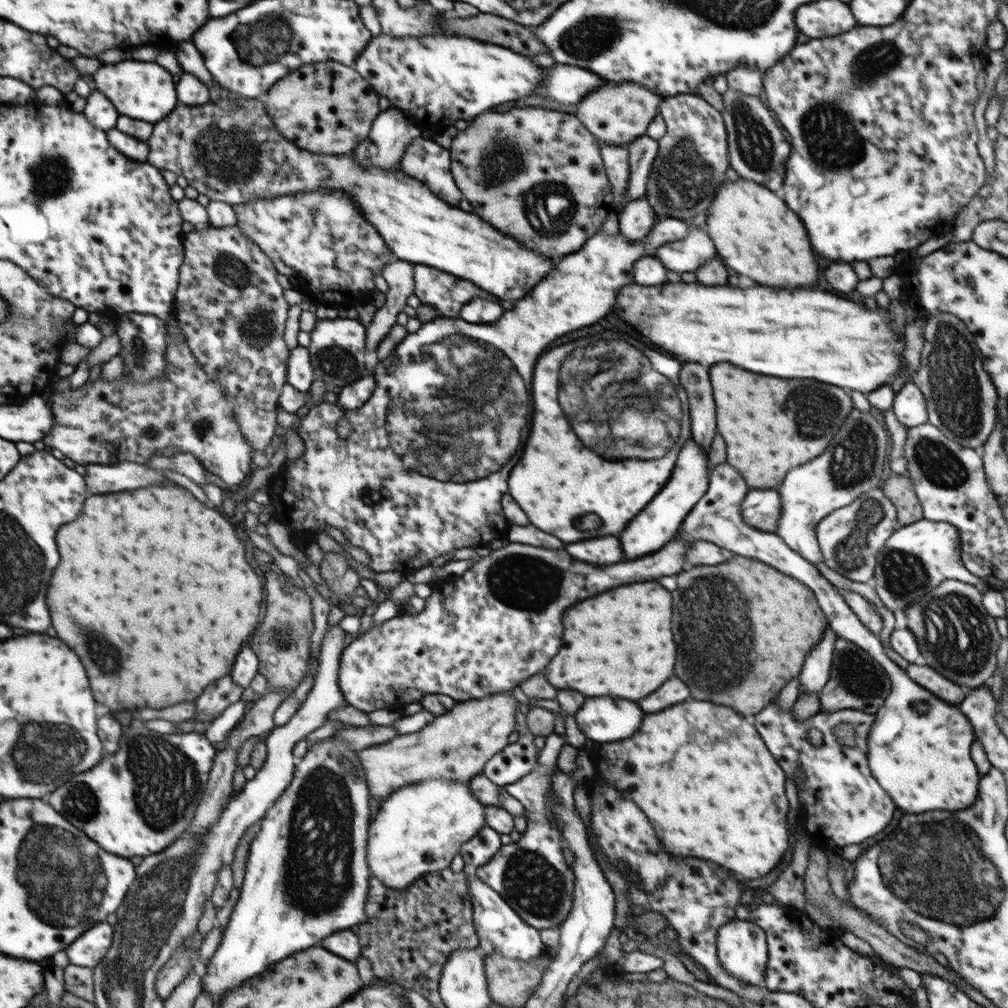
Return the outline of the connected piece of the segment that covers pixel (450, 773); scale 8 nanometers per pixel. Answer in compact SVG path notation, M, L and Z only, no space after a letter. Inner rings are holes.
M511 691L498 692L480 699L466 699L456 702L454 708L442 715L434 717L434 721L426 725L421 731L413 734L399 735L385 744L374 745L357 754L363 767L366 786L370 790L369 796L384 802L391 794L402 786L414 783L444 778L473 783L474 779L483 773L486 764L498 752L509 746L510 735L516 729L516 710L519 702Z

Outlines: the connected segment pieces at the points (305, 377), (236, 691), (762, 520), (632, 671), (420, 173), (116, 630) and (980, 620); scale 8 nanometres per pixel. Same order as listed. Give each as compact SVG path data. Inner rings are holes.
M298 345L291 350L287 362L286 380L295 390L306 394L314 380L314 370L310 362L308 348Z
M226 678L226 682L218 682L218 686L210 686L210 690L206 690L206 694L202 694L202 698L198 698L196 715L193 719L208 726L230 704L240 700L243 691L230 678Z
M750 489L741 504L744 522L756 530L775 533L780 521L782 500L774 489Z
M636 582L602 592L602 596L588 598L570 606L562 618L564 644L558 656L544 668L544 678L556 690L578 690L584 696L612 696L626 700L640 700L654 692L662 682L672 676L676 662L676 644L670 630L672 624L672 598L656 582Z
M416 137L400 158L399 170L430 187L442 201L460 206L462 191L452 176L450 151L434 140Z
M150 486L150 488L116 492L116 494L90 496L90 502L86 502L86 514L82 514L78 522L70 522L70 526L62 530L62 538L58 538L58 542L62 542L62 566L58 566L58 574L54 574L54 586L50 586L50 610L54 610L54 630L58 632L56 634L58 638L70 642L70 646L74 646L74 650L78 650L82 658L86 658L86 670L90 670L90 682L94 682L94 694L98 694L98 702L110 708L107 710L109 712L168 708L180 702L194 700L204 692L206 686L216 684L216 680L230 674L238 650L242 648L244 642L248 642L250 634L260 622L262 588L260 588L260 578L254 574L252 566L244 560L246 556L244 542L238 540L234 526L220 512L202 506L184 488Z
M948 579L941 582L916 604L905 608L906 628L915 634L916 643L926 658L926 664L944 678L966 688L987 684L997 669L996 651L1002 637L996 629L993 616L986 612L982 604L983 593L970 583ZM958 648L958 660L954 660L954 650Z

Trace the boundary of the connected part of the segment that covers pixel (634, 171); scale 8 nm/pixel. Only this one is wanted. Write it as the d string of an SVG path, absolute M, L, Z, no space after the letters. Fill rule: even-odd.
M648 135L640 136L628 144L627 149L629 150L630 178L624 202L620 202L620 206L615 208L618 214L628 205L628 201L634 201L646 194L648 176L653 171L654 158L658 156L658 141Z

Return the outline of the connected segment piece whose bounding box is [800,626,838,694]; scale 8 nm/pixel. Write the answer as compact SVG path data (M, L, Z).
M828 626L824 630L822 640L816 644L816 648L808 654L806 662L800 672L800 692L820 692L830 678L832 669L832 655L834 655L834 643L838 634Z

